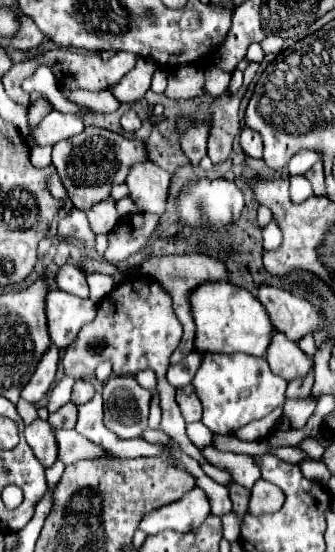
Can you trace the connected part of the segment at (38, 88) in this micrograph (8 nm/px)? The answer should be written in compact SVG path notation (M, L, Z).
M40 66L40 68L34 72L34 76L24 78L24 80L20 82L20 88L22 88L24 92L28 92L28 94L34 92L34 96L46 96L46 98L50 98L56 110L62 110L62 112L82 110L80 106L76 106L76 104L72 104L72 102L68 102L68 100L64 98L64 94L62 94L60 88L56 86L56 78L54 78L54 74L52 74L52 70L50 70L48 66Z

